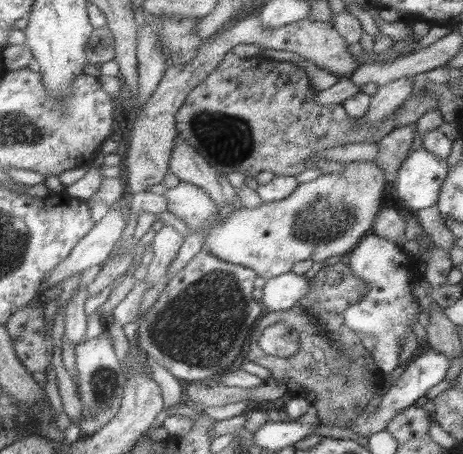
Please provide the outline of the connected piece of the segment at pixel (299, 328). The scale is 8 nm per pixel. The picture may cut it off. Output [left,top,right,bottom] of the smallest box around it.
[247,261,382,429]

